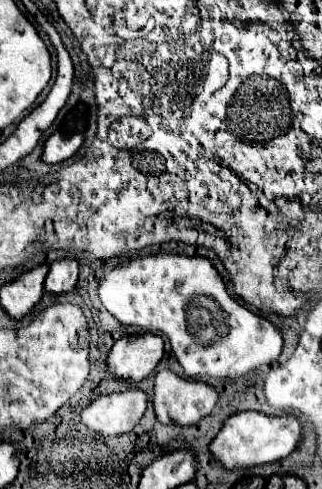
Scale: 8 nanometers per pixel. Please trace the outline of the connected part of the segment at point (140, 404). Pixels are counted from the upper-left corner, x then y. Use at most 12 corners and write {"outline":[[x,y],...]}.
{"outline":[[136,387],[102,395],[80,423],[104,437],[138,425],[146,393]]}

